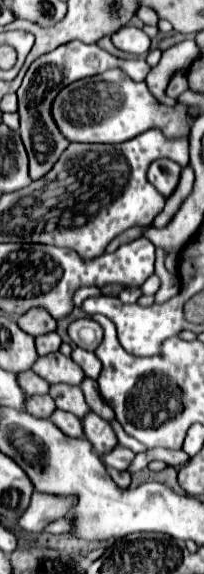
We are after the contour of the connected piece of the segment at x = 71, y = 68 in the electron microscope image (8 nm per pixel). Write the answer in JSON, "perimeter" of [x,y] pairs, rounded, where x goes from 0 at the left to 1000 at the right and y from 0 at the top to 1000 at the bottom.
{"perimeter":[[[348,71],[319,78],[289,78],[279,89],[250,89],[211,99],[191,99],[132,124],[103,152],[83,155],[83,169],[93,169],[93,200],[103,200],[103,242],[113,253],[132,260],[142,270],[142,305],[152,312],[191,312],[211,308],[230,298],[250,298],[250,291],[270,287],[270,280],[289,277],[289,270],[328,260],[338,246],[299,235],[289,221],[260,211],[250,200],[250,183],[279,169],[279,162],[377,141],[377,138],[417,138],[417,134],[456,134],[485,131],[525,120],[583,117],[603,120],[642,138],[711,138],[730,127],[730,113],[701,103],[583,103],[525,89],[505,89],[485,78],[426,78],[407,71]]]}

